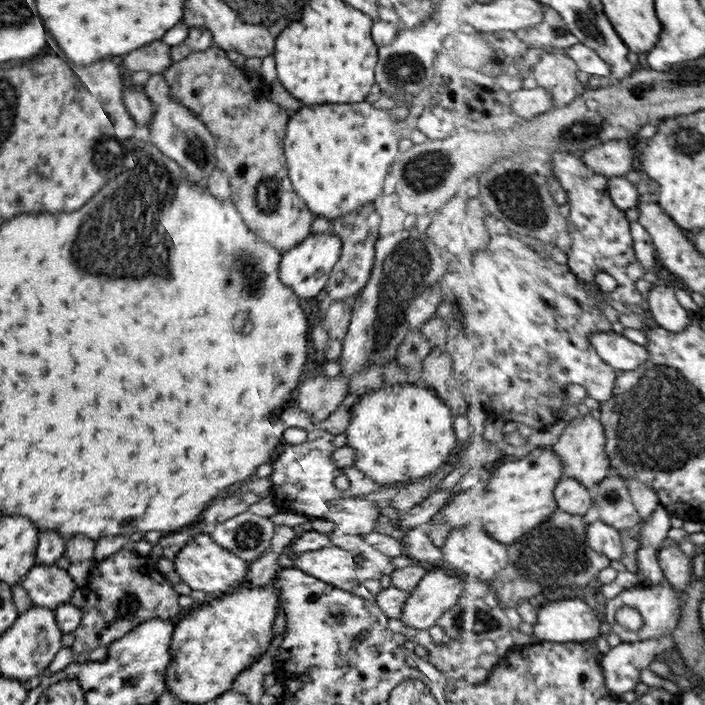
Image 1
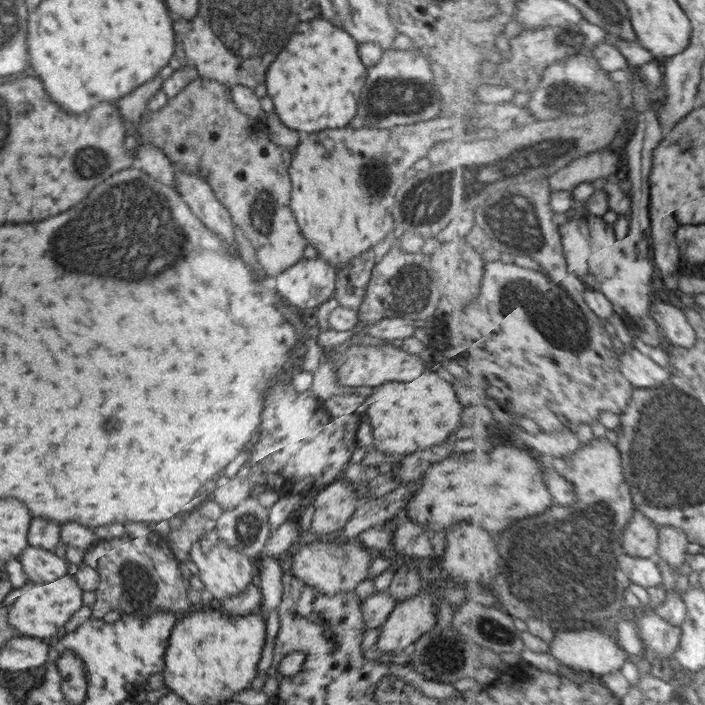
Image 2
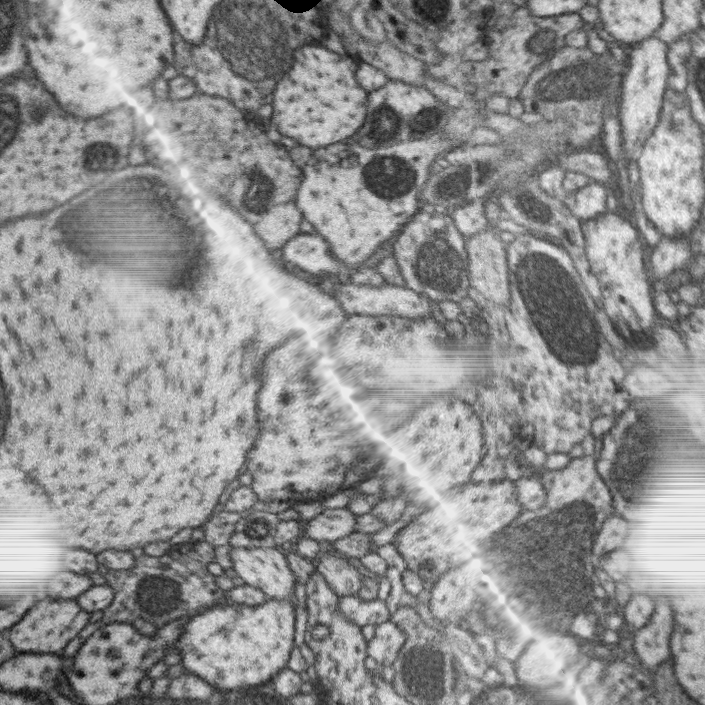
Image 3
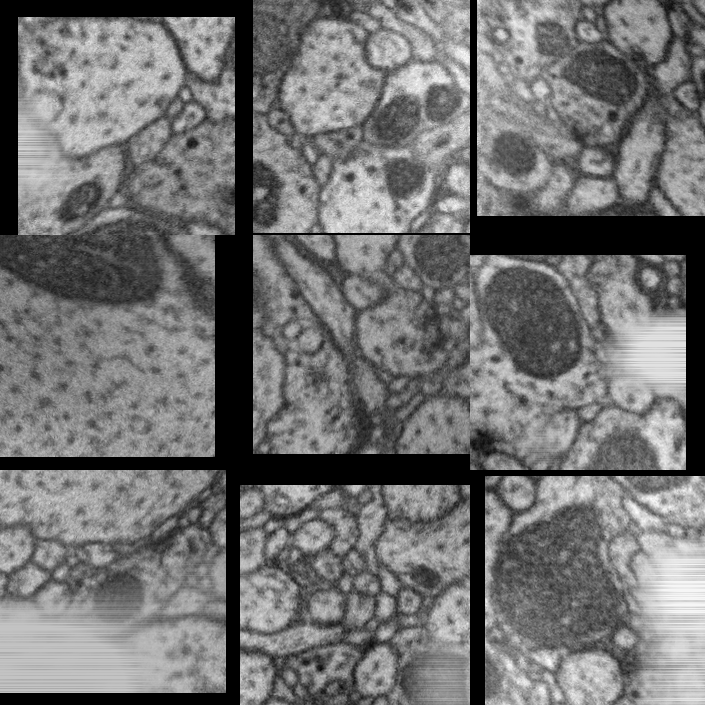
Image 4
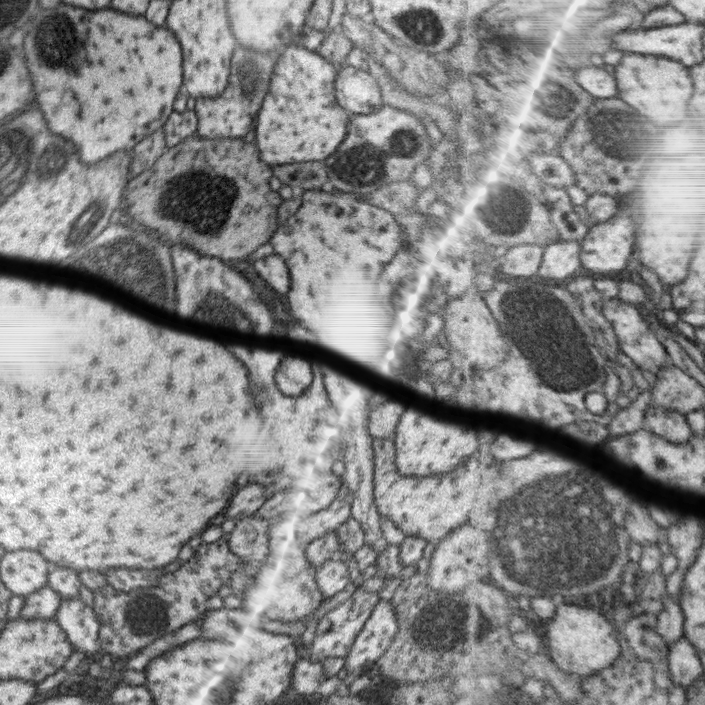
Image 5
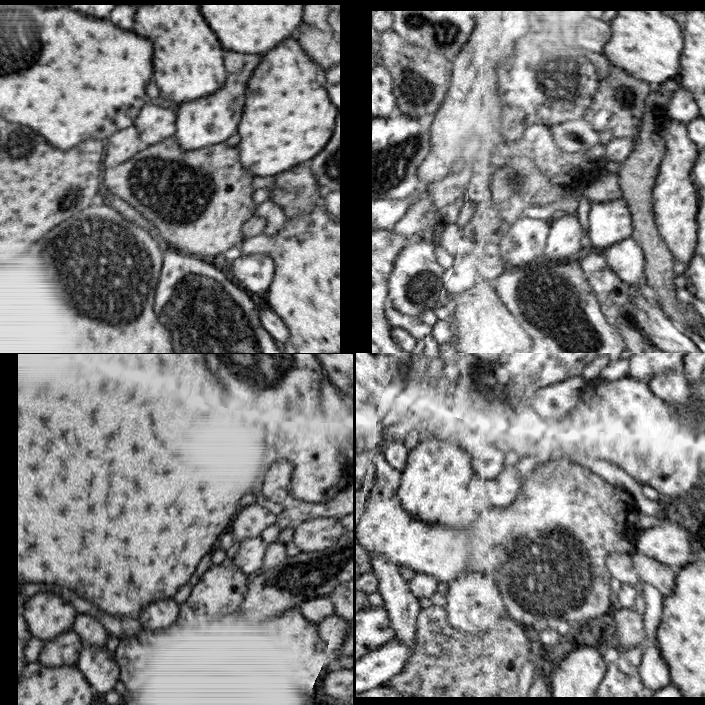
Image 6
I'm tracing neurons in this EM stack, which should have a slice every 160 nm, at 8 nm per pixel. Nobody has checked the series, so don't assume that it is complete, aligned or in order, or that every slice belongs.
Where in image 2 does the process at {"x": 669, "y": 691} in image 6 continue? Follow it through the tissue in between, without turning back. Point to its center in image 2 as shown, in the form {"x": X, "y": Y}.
{"x": 701, "y": 628}

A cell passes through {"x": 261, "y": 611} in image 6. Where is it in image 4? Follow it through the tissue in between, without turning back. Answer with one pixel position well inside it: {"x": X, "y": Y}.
{"x": 345, "y": 532}

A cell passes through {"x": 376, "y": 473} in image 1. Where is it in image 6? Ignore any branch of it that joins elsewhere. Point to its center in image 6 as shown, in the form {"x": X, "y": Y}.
{"x": 438, "y": 485}

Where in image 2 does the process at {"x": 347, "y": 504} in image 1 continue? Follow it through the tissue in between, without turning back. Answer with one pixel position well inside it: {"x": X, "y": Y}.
{"x": 334, "y": 507}

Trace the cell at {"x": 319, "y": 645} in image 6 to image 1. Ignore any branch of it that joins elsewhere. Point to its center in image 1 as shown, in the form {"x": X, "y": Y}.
{"x": 209, "y": 567}

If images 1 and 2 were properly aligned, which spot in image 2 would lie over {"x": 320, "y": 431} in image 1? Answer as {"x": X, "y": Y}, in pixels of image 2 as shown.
{"x": 321, "y": 418}

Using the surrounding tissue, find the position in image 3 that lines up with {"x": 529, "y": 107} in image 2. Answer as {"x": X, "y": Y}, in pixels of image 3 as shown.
{"x": 523, "y": 104}

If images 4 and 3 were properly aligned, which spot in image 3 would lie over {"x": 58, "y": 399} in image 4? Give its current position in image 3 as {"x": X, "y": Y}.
{"x": 95, "y": 430}

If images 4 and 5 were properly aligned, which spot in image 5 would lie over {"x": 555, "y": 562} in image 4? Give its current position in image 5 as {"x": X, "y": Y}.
{"x": 562, "y": 506}

